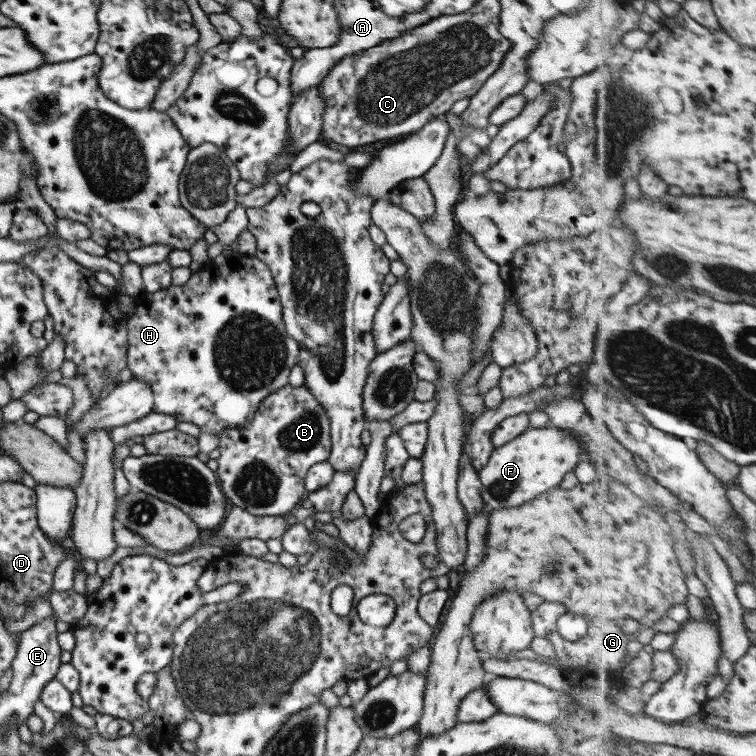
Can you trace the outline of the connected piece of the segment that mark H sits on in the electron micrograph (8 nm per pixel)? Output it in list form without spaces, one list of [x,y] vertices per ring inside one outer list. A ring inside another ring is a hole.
[[[233,255],[228,257],[225,264],[217,265],[209,261],[200,270],[192,272],[189,280],[182,285],[170,285],[168,288],[158,290],[158,292],[149,293],[145,290],[137,295],[135,299],[136,309],[131,317],[126,320],[128,329],[128,350],[126,350],[127,367],[133,374],[133,378],[138,378],[146,382],[154,390],[154,407],[151,412],[160,412],[160,414],[170,414],[179,422],[192,422],[194,426],[200,428],[204,434],[219,435],[226,428],[246,428],[252,422],[254,412],[258,410],[260,402],[270,396],[272,392],[280,390],[283,386],[288,385],[288,376],[290,370],[298,364],[298,352],[301,348],[286,331],[284,321],[282,320],[282,305],[275,280],[271,270],[256,256],[250,255]]]

